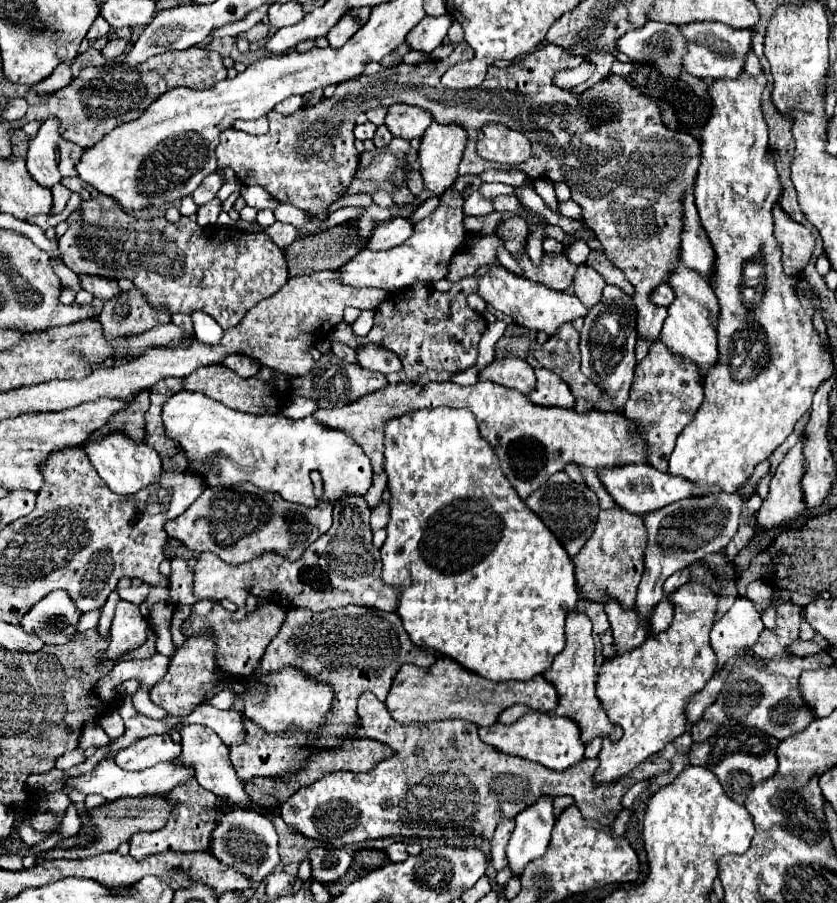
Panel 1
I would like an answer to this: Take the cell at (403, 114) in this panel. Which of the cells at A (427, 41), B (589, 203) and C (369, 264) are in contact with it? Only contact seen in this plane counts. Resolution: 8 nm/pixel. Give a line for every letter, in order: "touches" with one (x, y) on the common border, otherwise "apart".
A: apart
B: touches (415, 106)
C: apart

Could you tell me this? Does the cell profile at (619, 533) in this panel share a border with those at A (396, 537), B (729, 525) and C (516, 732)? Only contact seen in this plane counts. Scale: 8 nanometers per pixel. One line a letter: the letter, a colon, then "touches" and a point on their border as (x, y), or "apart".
A: touches (575, 577)
B: touches (642, 558)
C: apart

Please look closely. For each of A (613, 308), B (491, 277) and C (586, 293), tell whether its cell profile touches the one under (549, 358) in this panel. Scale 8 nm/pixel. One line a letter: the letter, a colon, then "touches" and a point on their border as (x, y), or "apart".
A: touches (582, 371)
B: touches (559, 327)
C: apart

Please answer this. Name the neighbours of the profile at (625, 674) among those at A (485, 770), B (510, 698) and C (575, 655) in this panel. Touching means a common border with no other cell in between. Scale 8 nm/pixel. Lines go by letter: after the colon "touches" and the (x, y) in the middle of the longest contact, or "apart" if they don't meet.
A: touches (621, 777)
B: apart
C: touches (606, 711)

